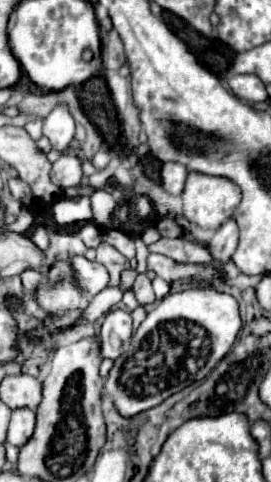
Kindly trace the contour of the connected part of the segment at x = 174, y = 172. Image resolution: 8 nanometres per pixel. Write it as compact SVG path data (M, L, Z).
M164 163L160 177L162 177L162 185L170 191L170 193L182 193L184 189L184 181L186 181L188 169L182 163Z

